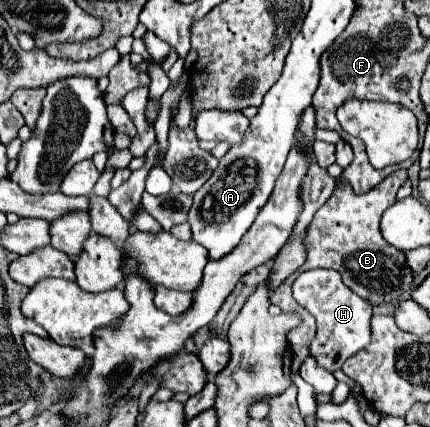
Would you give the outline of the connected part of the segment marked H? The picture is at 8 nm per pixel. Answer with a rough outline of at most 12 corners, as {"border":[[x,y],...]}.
{"border":[[327,268],[301,272],[293,298],[317,320],[309,350],[339,370],[369,344],[373,306]]}

